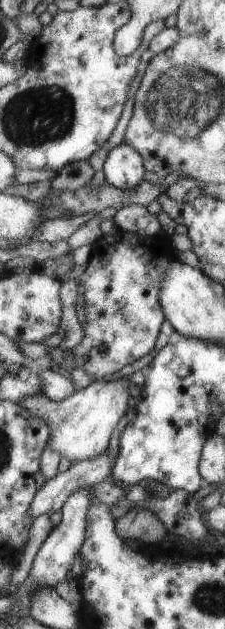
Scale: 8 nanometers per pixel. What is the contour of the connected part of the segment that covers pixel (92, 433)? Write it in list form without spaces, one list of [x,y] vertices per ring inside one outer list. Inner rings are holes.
[[[118,377],[113,380],[91,381],[83,389],[74,392],[62,401],[52,401],[44,393],[27,396],[18,402],[34,415],[47,421],[51,428],[49,447],[59,456],[72,462],[95,459],[110,446],[110,438],[126,414],[130,405],[130,382],[127,377]]]

